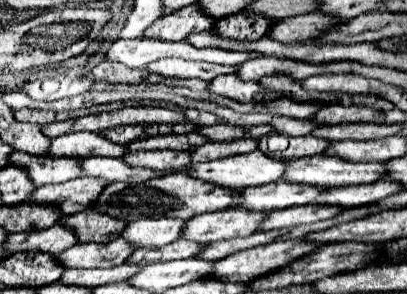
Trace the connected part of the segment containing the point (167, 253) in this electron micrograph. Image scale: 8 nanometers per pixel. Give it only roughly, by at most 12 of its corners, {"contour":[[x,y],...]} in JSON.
{"contour":[[183,237],[159,247],[163,261],[189,259],[199,243]]}

